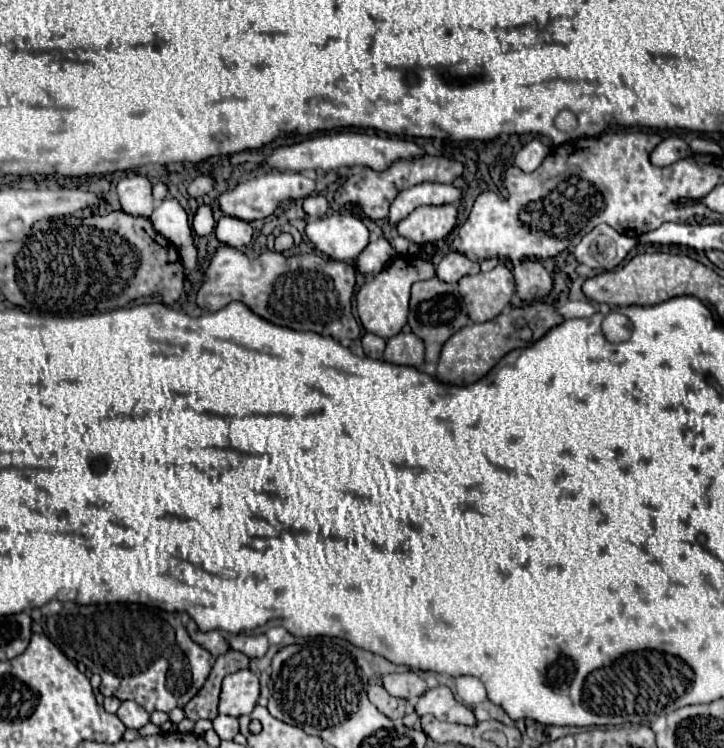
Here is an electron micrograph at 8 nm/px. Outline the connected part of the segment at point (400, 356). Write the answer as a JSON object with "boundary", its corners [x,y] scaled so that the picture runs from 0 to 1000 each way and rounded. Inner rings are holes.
{"boundary":[[[550,445],[536,453],[530,480],[536,485],[566,488],[580,493],[586,488],[586,456],[572,445]]]}

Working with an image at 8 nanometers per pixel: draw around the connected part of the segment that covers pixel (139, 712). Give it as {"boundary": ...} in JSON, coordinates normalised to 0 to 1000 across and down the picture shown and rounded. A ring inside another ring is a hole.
{"boundary":[[[171,937],[160,956],[174,972],[182,972],[182,975],[193,975],[207,964],[207,956],[202,953],[202,948],[196,948],[196,943],[191,943],[188,937]]]}

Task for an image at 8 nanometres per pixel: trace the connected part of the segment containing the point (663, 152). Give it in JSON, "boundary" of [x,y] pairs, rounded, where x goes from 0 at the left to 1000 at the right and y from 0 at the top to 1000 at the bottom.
{"boundary":[[[923,183],[917,186],[903,202],[901,202],[901,210],[898,215],[909,223],[917,223],[917,221],[925,221],[931,215],[939,215],[942,210],[950,210],[953,207],[953,199],[948,194],[948,189],[942,189],[939,183]]]}

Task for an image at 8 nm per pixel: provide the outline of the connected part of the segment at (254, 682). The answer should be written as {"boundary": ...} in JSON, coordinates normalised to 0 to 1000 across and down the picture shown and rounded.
{"boundary":[[[334,894],[309,908],[301,951],[304,956],[334,959],[340,953],[348,953],[348,948],[356,940],[356,932],[359,932],[356,905],[345,894]]]}

